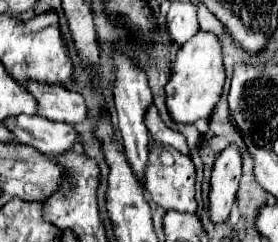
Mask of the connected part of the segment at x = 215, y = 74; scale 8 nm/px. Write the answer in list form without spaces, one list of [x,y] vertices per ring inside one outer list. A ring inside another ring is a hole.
[[[199,31],[179,49],[175,61],[171,63],[171,79],[165,87],[167,95],[165,103],[171,119],[177,123],[195,123],[199,119],[209,117],[221,97],[223,83],[225,83],[225,69],[219,39],[213,33]]]

